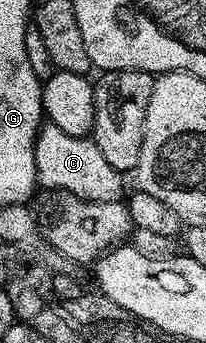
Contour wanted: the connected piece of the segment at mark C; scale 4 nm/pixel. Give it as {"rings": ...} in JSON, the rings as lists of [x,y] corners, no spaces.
{"rings":[[[44,124],[40,126],[39,133],[35,136],[33,154],[36,181],[41,187],[49,190],[65,190],[82,200],[95,202],[118,202],[125,193],[125,175],[106,161],[106,156],[98,152],[98,144],[93,142],[91,137],[66,136],[62,128]]]}

